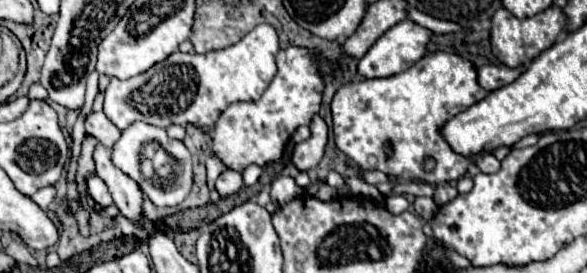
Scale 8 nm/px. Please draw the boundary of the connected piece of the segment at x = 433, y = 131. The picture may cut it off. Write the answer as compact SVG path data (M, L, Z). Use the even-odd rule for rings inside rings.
M436 50L400 74L360 80L340 88L332 100L334 140L362 170L380 170L398 180L420 180L428 184L460 180L484 154L456 154L448 148L440 128L486 96L488 92L478 84L478 70L468 58ZM426 156L436 160L434 172L422 170Z

